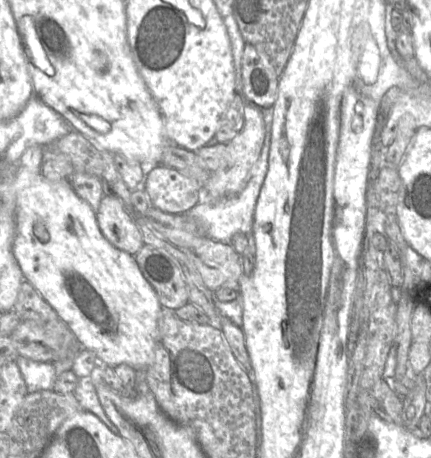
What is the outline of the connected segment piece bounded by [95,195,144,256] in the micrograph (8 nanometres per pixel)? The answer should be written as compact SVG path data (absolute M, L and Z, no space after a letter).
M104 195L95 215L102 234L116 248L134 256L144 246L137 222L119 199Z

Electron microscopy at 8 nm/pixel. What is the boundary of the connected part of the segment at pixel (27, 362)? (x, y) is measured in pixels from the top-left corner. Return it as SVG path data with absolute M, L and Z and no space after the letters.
M17 356L15 362L26 383L27 393L53 390L57 375L51 362L38 362L23 356Z

